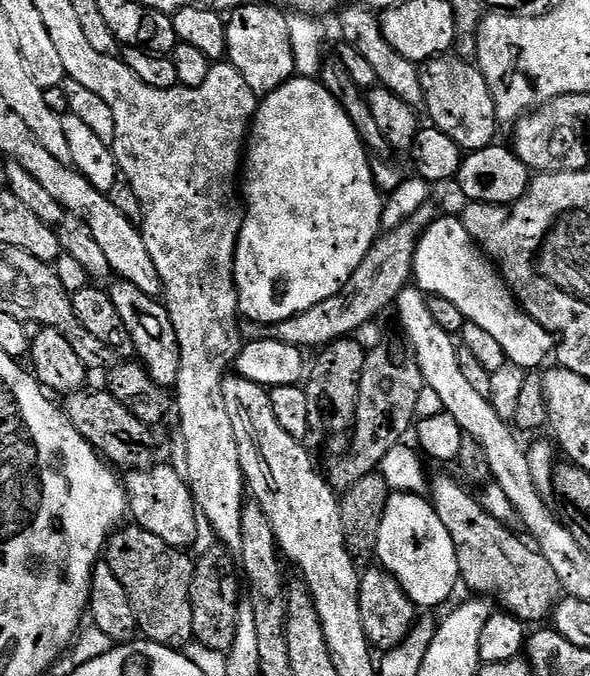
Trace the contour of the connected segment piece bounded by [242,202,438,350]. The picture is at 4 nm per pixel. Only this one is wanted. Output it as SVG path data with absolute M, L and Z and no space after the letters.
M423 204L417 212L410 214L410 218L406 218L406 222L402 222L397 228L387 229L377 238L366 258L362 258L358 270L354 270L352 277L345 282L342 290L338 290L338 294L334 294L334 298L326 298L326 302L318 302L318 306L310 306L310 310L277 324L269 324L267 328L262 324L245 323L242 328L243 339L263 340L267 336L269 340L286 342L286 346L301 350L320 350L326 344L333 344L335 340L351 337L359 328L366 327L375 316L382 315L387 308L389 311L395 305L398 294L403 288L409 287L413 279L412 258L420 235L438 219L434 204Z

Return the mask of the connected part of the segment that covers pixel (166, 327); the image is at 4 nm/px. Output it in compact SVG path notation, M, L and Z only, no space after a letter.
M116 278L111 284L112 288L107 289L107 294L122 317L122 323L130 334L130 342L134 342L135 359L143 364L150 378L158 382L158 386L169 390L175 389L180 365L180 347L168 309L157 297L142 294L142 290L138 290L138 286L130 286L130 282Z

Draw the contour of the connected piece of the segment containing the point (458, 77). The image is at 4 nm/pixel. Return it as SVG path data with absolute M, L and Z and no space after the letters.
M437 58L420 68L420 81L424 95L423 111L428 112L431 127L442 130L465 153L477 152L497 139L496 103L486 86L486 78L475 63L464 60Z

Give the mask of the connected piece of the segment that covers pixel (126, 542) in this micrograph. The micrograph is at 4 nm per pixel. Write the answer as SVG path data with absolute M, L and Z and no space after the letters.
M134 522L129 523L129 528L124 526L113 532L106 545L106 562L110 566L110 570L114 570L118 582L122 582L122 590L126 590L126 594L130 598L130 607L134 610L139 635L145 640L153 640L155 644L177 650L183 649L185 645L191 644L194 640L192 603L188 599L196 565L193 557L188 557L188 554L185 549L175 548L162 542L162 538L157 538L156 535L138 527Z

